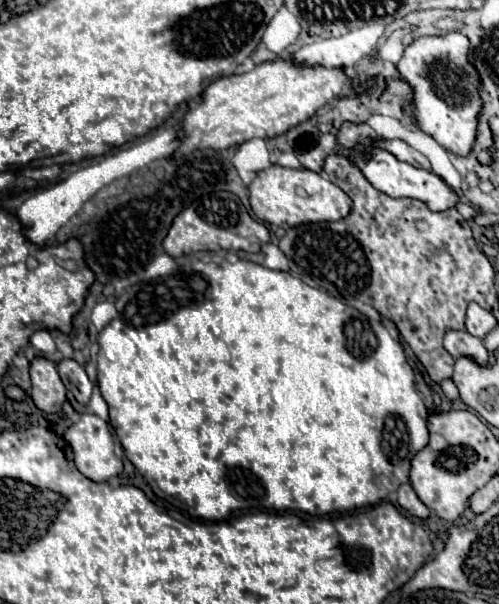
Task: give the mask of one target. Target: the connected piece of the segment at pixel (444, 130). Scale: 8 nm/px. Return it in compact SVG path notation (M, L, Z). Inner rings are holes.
M456 31L442 37L420 37L404 49L398 63L400 75L414 89L414 115L420 129L456 155L468 155L476 137L476 117L482 107L478 73L468 63L468 45L468 37Z

